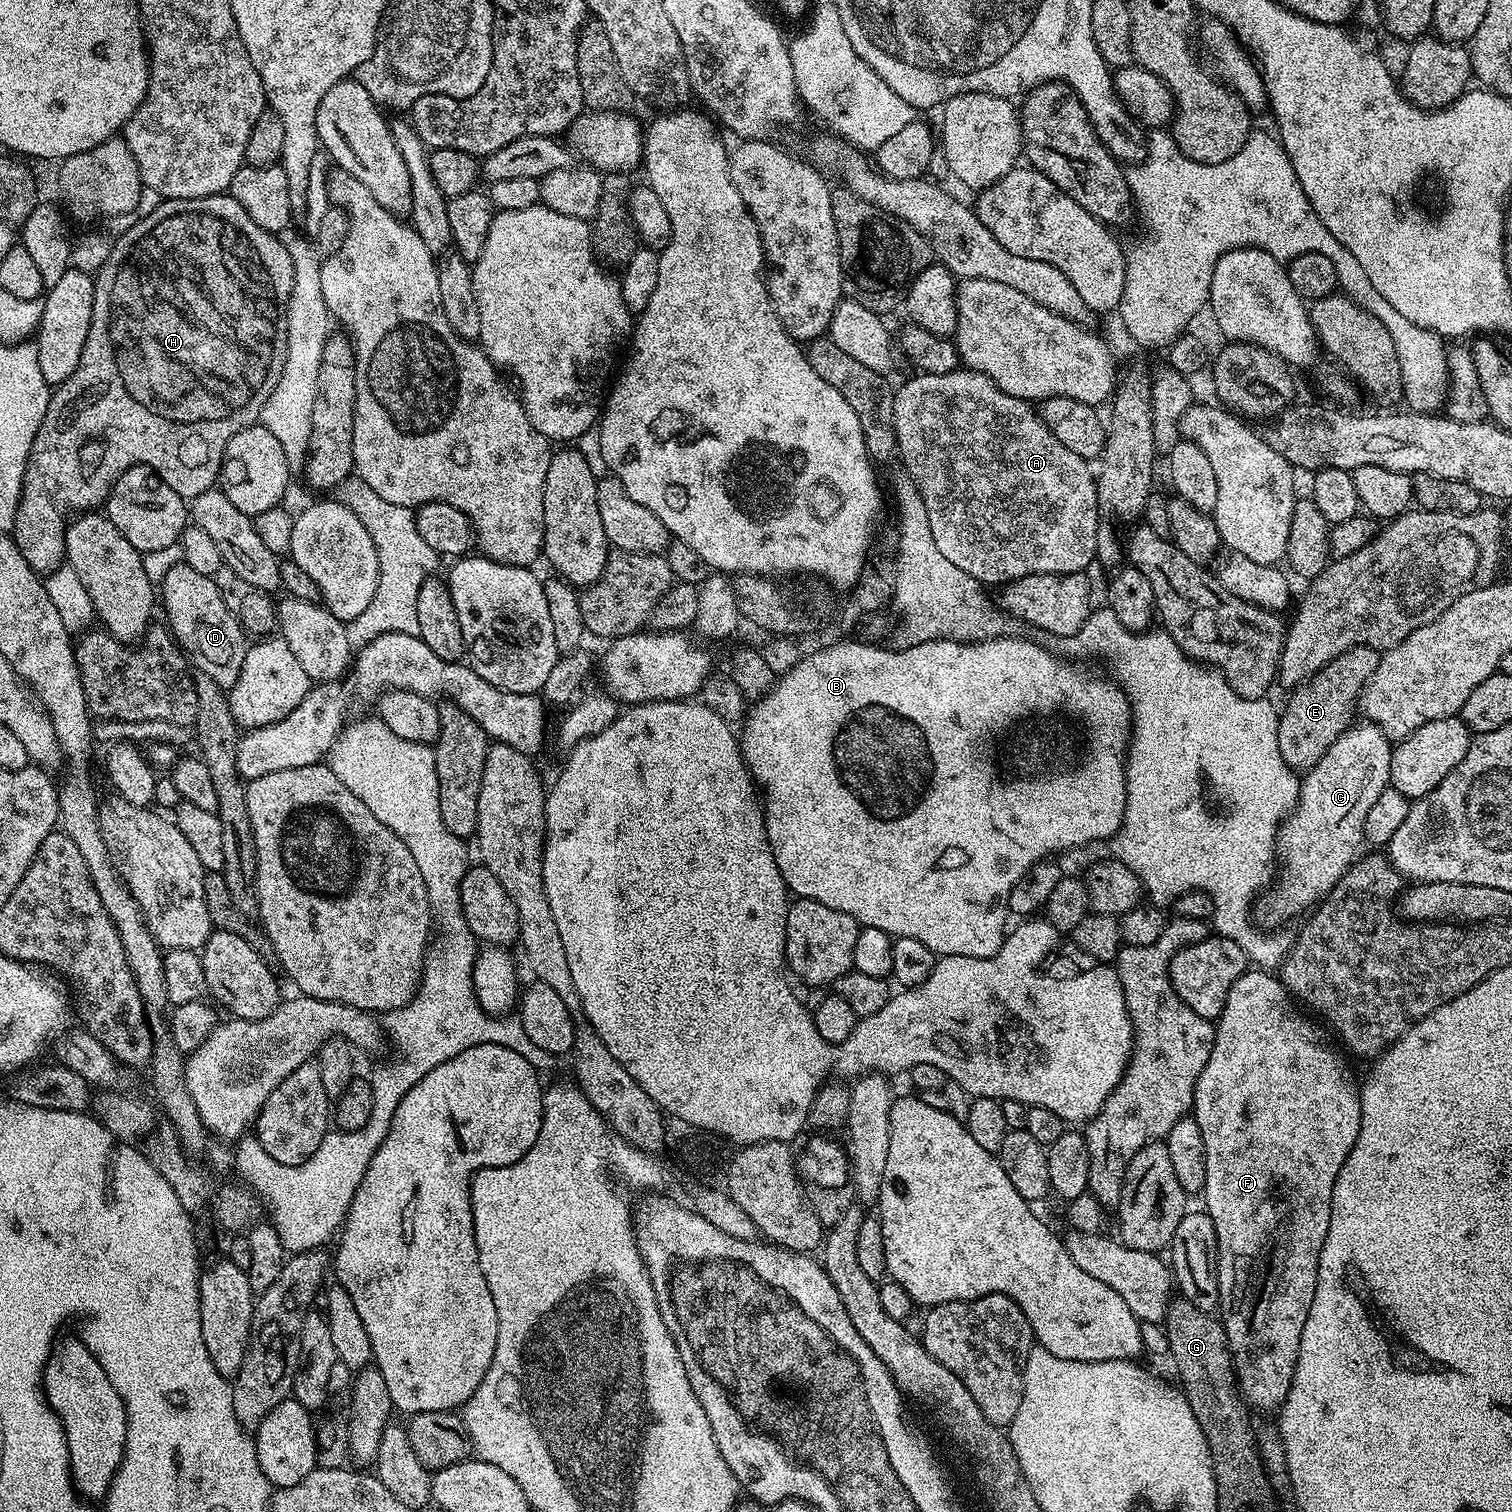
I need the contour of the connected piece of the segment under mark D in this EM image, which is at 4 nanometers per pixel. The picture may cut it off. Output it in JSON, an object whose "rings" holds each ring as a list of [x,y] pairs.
{"rings":[[[181,562],[168,571],[164,580],[159,581],[158,596],[162,601],[162,608],[164,604],[165,614],[168,615],[167,627],[177,645],[189,657],[192,655],[194,659],[200,660],[199,671],[214,678],[221,689],[232,688],[234,682],[238,682],[238,674],[242,670],[242,662],[250,644],[234,614],[226,610],[226,602],[222,602],[222,594],[215,579],[190,570],[190,566]]]}

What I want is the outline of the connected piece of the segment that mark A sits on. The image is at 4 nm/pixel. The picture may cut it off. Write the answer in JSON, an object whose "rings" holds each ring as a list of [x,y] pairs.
{"rings":[[[957,370],[946,374],[916,374],[913,380],[905,382],[901,388],[895,389],[892,398],[892,425],[896,431],[896,447],[898,449],[899,459],[902,461],[902,467],[910,474],[910,478],[914,478],[914,482],[918,486],[918,494],[922,494],[922,502],[926,502],[926,514],[930,518],[930,534],[934,534],[934,542],[938,546],[943,556],[954,566],[958,566],[958,570],[966,570],[966,574],[970,574],[970,578],[979,580],[985,586],[997,584],[1003,586],[1012,583],[1018,578],[1026,578],[1030,574],[1070,574],[1071,572],[1084,572],[1087,569],[1087,564],[1090,565],[1096,558],[1096,539],[1098,538],[1098,530],[1102,523],[1102,513],[1100,504],[1096,500],[1096,478],[1091,468],[1089,461],[1083,460],[1078,454],[1073,454],[1072,451],[1066,450],[1066,446],[1062,446],[1062,442],[1058,442],[1058,438],[1054,438],[1054,434],[1050,434],[1050,430],[1045,426],[1044,420],[1040,417],[1039,411],[1029,401],[1022,398],[1014,398],[1010,394],[1003,392],[1000,387],[990,378],[986,378],[986,374],[981,372],[973,372],[971,370]]]}

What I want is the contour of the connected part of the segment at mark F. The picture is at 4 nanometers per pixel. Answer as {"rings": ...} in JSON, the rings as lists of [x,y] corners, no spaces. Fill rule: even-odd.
{"rings":[[[1249,970],[1240,975],[1238,982],[1230,986],[1230,994],[1226,994],[1226,1006],[1219,1020],[1215,1021],[1214,1046],[1210,1050],[1210,1058],[1206,1058],[1206,1066],[1202,1066],[1202,1074],[1198,1074],[1192,1099],[1191,1115],[1195,1116],[1198,1122],[1198,1130],[1202,1130],[1202,1146],[1206,1152],[1203,1207],[1214,1222],[1216,1231],[1216,1277],[1220,1299],[1226,1304],[1228,1300],[1228,1320],[1226,1319],[1228,1350],[1232,1353],[1232,1367],[1240,1395],[1253,1409],[1279,1409],[1292,1385],[1298,1362],[1298,1346],[1302,1342],[1302,1330],[1306,1326],[1306,1314],[1310,1314],[1310,1302],[1314,1302],[1318,1258],[1322,1254],[1322,1246],[1330,1230],[1330,1206],[1334,1194],[1334,1182],[1350,1150],[1354,1150],[1354,1142],[1358,1142],[1362,1117],[1362,1092],[1358,1087],[1358,1080],[1356,1084],[1355,1070],[1330,1045],[1323,1044],[1314,1033],[1308,1032],[1307,1018],[1300,1016],[1299,1010],[1292,1008],[1292,1004],[1294,1005],[1294,997],[1285,989],[1284,981],[1279,975],[1268,970]]]}

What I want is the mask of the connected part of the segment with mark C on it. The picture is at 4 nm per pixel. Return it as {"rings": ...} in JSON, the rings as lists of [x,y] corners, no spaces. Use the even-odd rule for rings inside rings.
{"rings":[[[1356,722],[1349,726],[1336,739],[1334,746],[1330,746],[1330,750],[1326,750],[1326,754],[1318,758],[1316,765],[1303,773],[1296,807],[1285,816],[1276,833],[1278,875],[1271,887],[1254,904],[1254,920],[1257,925],[1280,926],[1283,925],[1280,924],[1283,920],[1288,920],[1299,912],[1307,913],[1332,891],[1332,887],[1356,863],[1361,851],[1360,844],[1365,843],[1366,814],[1370,806],[1374,806],[1378,794],[1389,787],[1390,758],[1394,747],[1393,741],[1389,740],[1388,735],[1377,724],[1363,723]]]}

